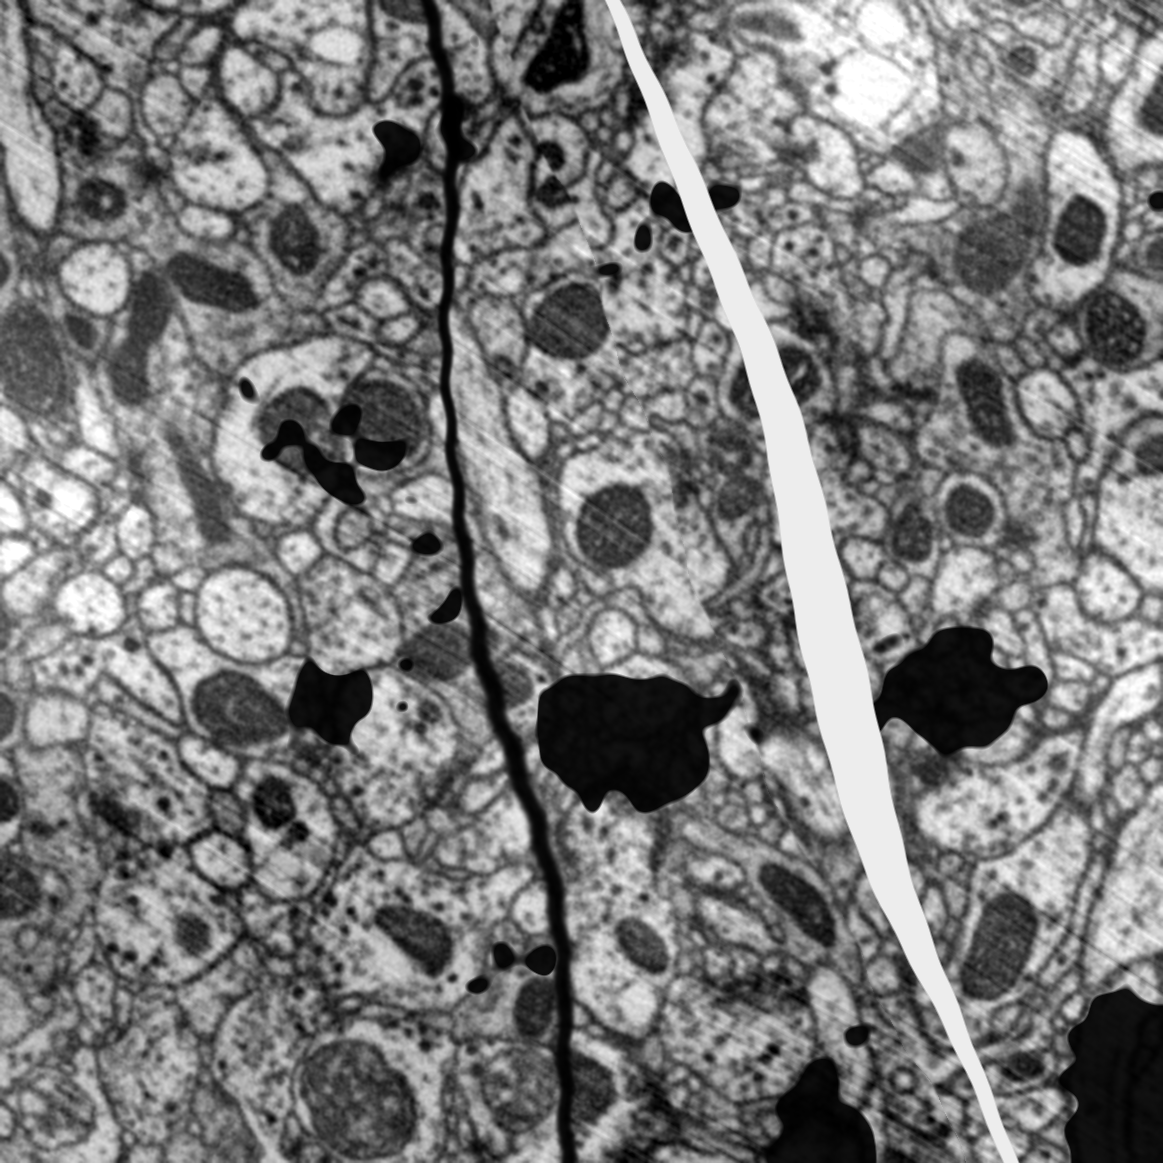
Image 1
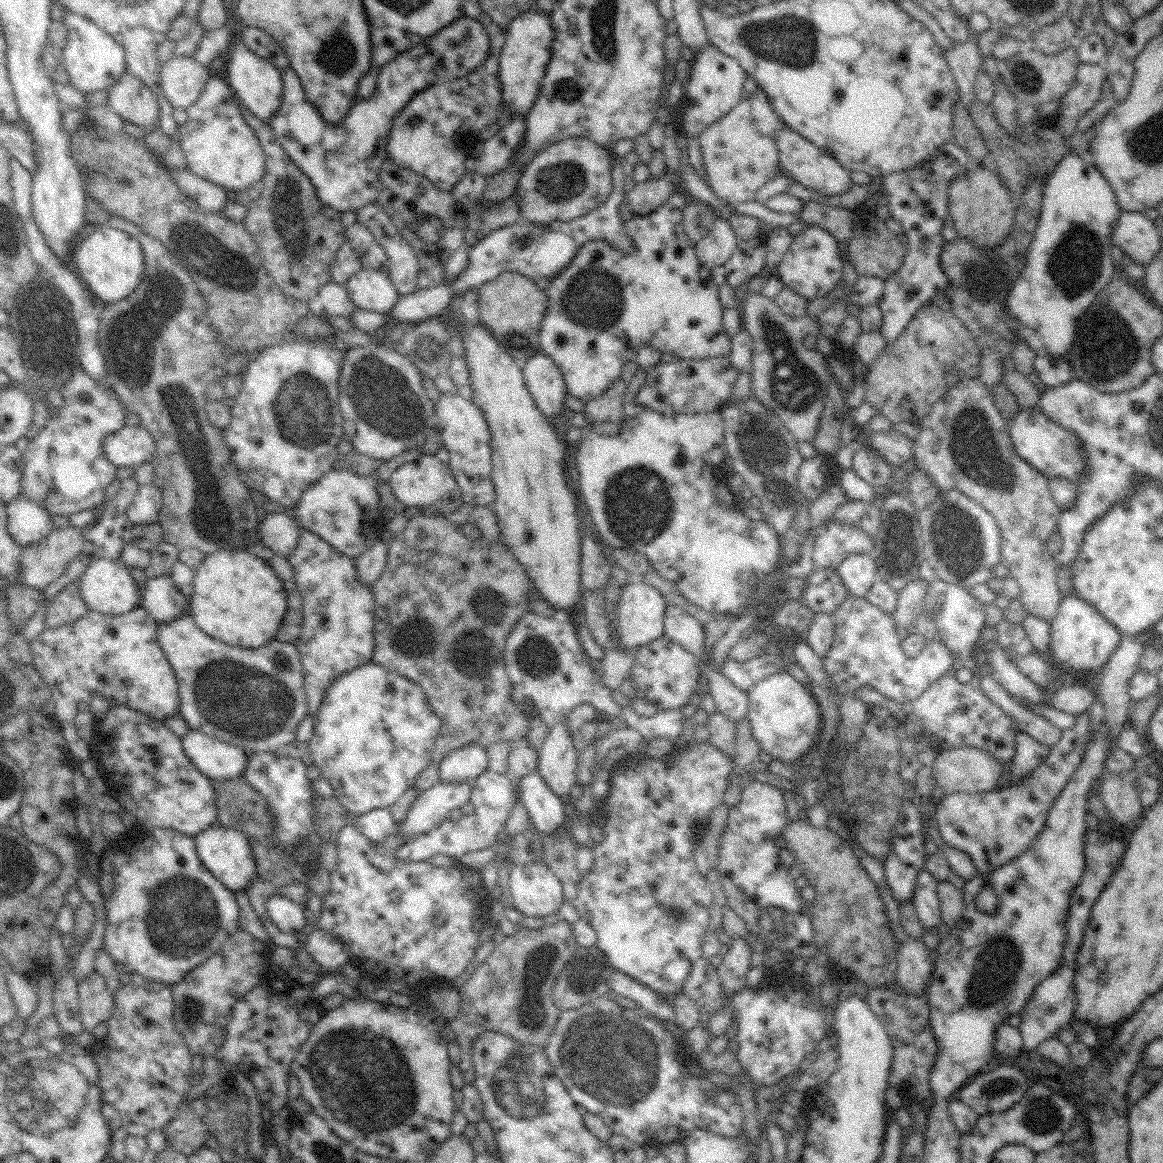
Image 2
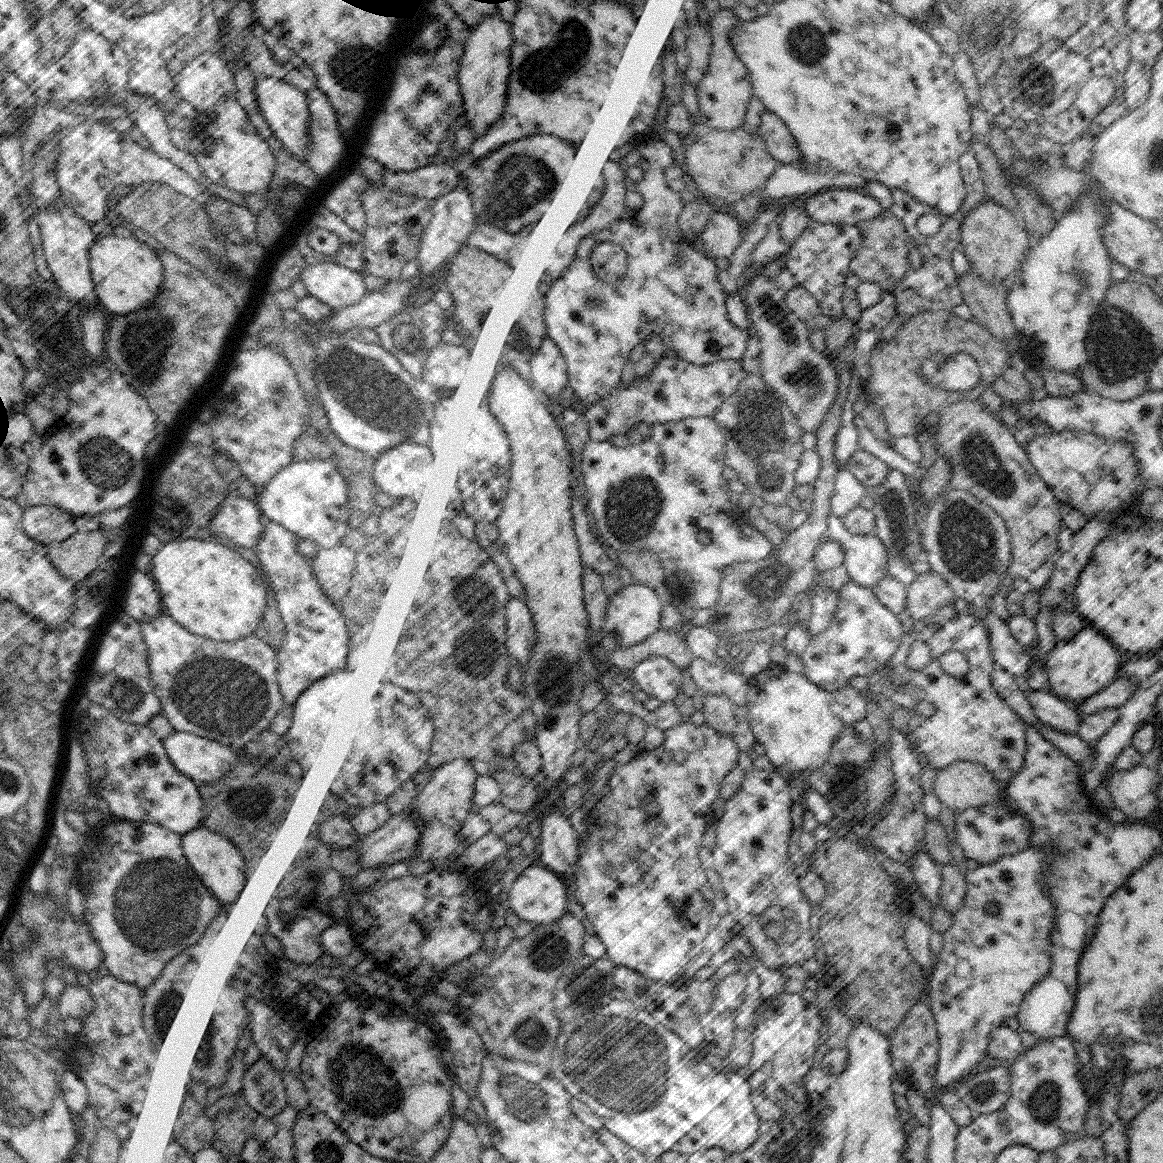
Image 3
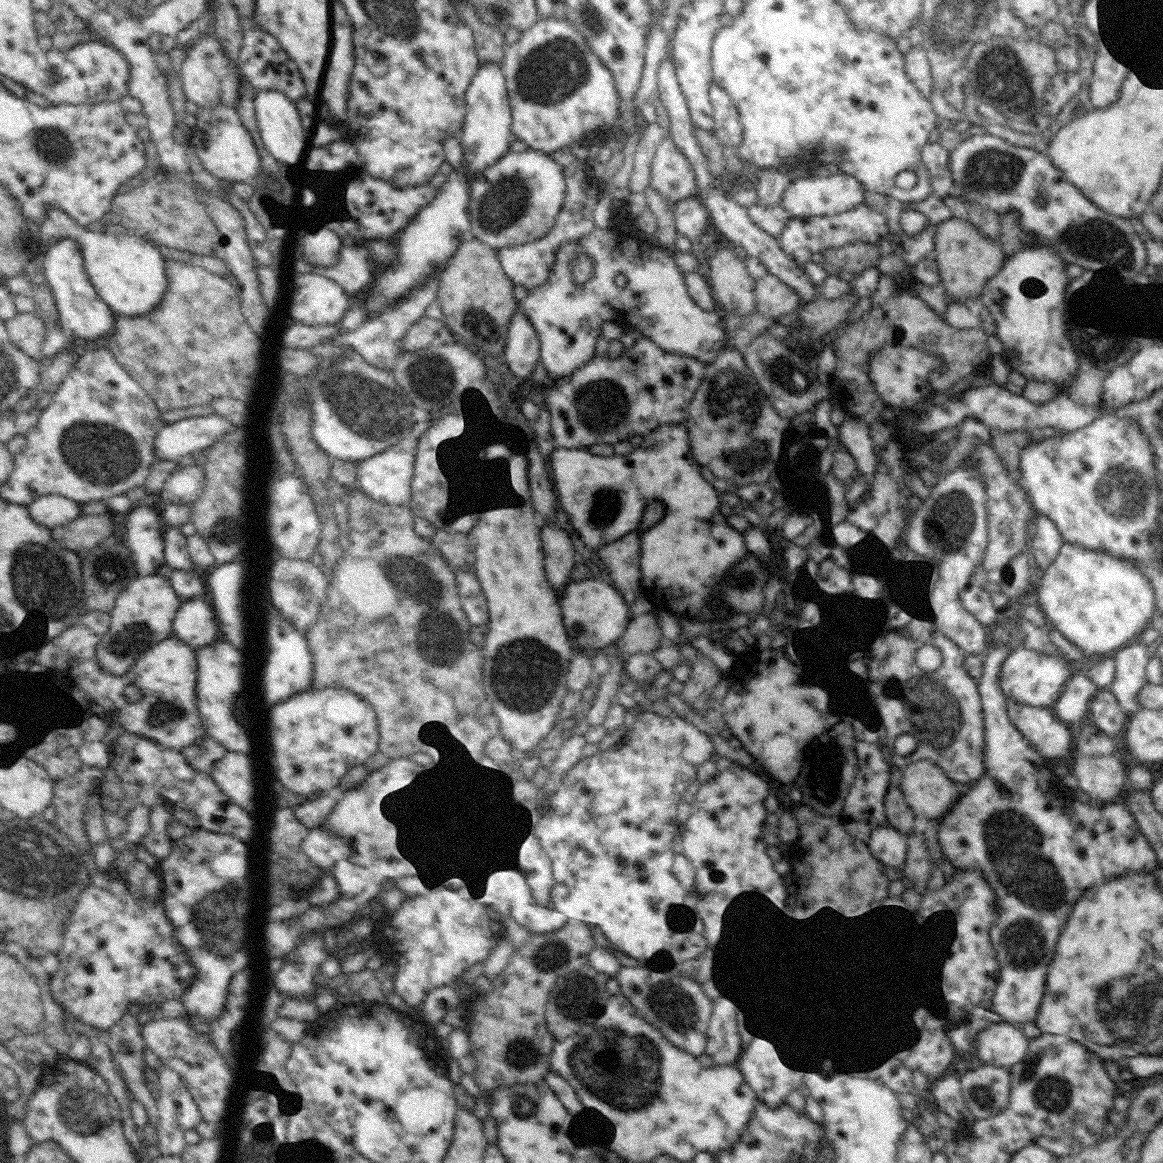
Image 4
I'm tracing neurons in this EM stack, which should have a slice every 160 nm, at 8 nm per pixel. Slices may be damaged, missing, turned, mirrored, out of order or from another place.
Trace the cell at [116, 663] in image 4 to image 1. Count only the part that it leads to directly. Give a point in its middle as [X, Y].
[91, 605]

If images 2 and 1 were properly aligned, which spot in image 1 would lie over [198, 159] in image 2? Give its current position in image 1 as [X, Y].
[194, 180]

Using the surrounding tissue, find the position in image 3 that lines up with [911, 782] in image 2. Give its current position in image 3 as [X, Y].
[918, 785]

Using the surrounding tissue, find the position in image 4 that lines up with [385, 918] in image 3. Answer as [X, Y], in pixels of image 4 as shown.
[379, 922]

